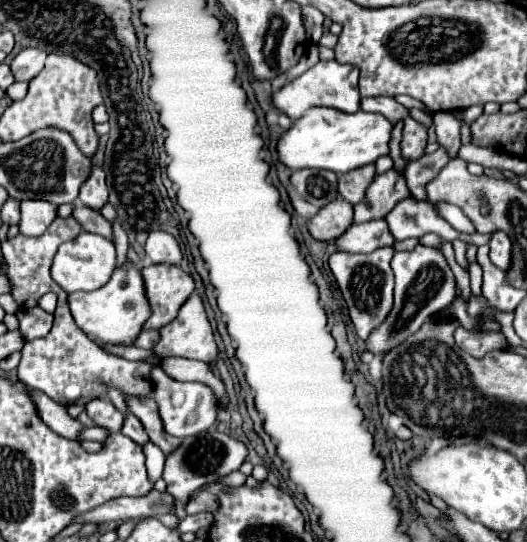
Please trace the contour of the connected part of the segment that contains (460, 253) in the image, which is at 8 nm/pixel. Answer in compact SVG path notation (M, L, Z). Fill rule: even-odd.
M454 240L454 242L452 242L452 245L454 248L455 258L456 258L457 263L463 269L468 270L468 262L466 259L467 245L461 240Z

